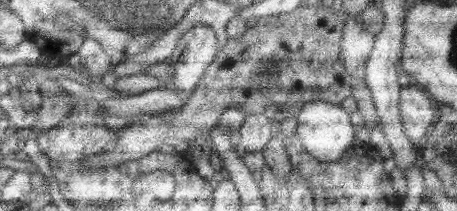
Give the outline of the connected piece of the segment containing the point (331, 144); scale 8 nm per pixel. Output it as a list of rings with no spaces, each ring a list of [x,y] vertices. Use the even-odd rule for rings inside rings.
[[[308,103],[298,115],[300,139],[316,159],[336,163],[352,141],[348,113],[334,103]]]

